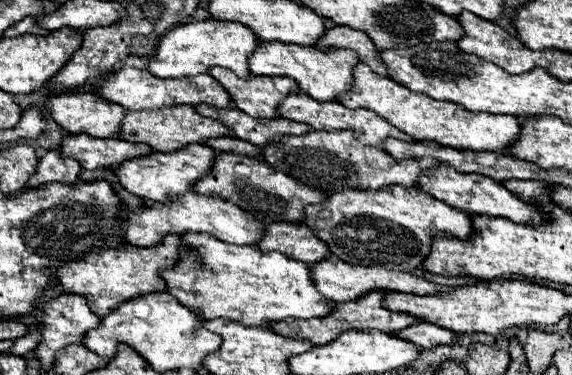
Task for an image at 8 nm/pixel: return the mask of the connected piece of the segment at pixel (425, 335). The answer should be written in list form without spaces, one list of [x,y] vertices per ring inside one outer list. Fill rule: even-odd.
[[[430,323],[410,325],[408,329],[402,329],[396,335],[406,341],[414,341],[414,345],[422,349],[430,349],[438,345],[456,345],[462,339],[458,333],[450,333],[450,329],[438,329],[438,325],[430,325]]]

